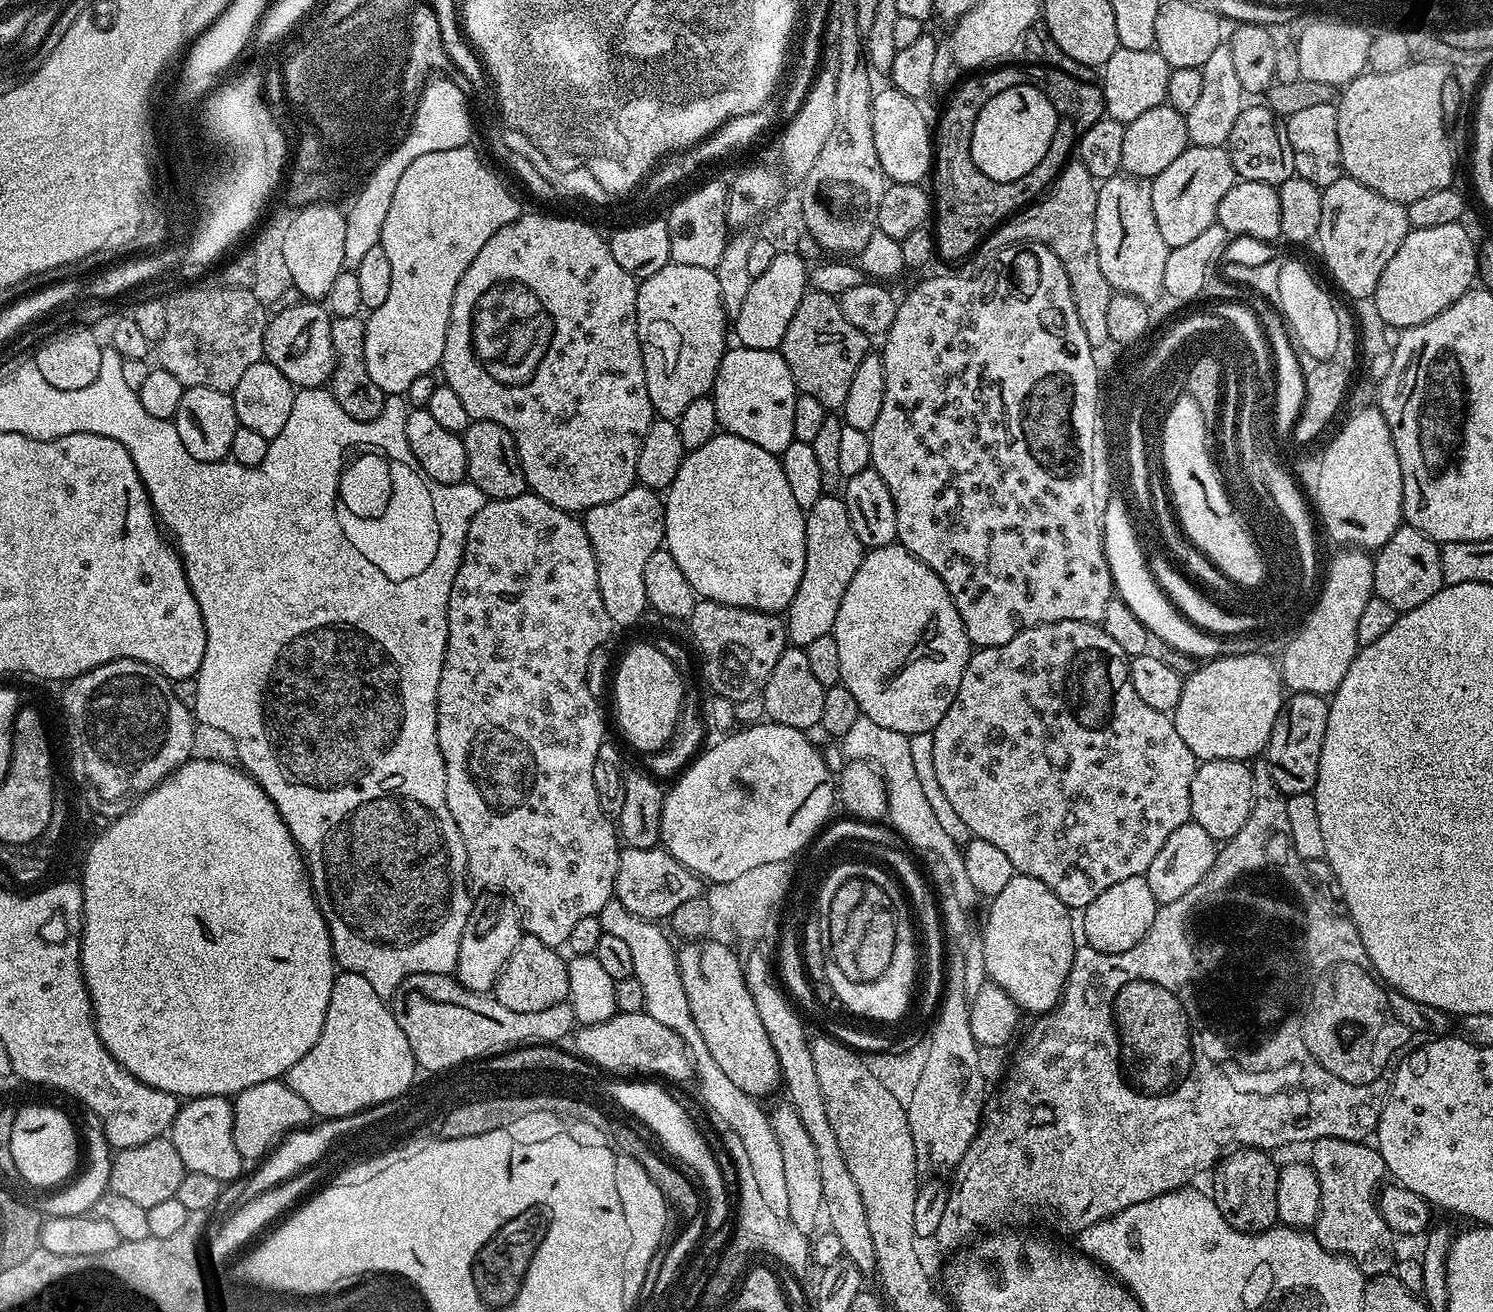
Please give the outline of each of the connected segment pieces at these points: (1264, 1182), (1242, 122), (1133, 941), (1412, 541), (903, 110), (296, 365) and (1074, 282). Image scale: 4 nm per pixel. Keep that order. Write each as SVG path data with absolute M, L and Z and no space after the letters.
M1237 1147L1235 1151L1229 1151L1211 1173L1212 1201L1218 1206L1222 1218L1226 1218L1226 1222L1238 1231L1264 1232L1277 1223L1280 1168L1268 1157L1271 1155L1267 1151L1242 1147Z
M1249 103L1240 111L1234 121L1234 130L1230 130L1226 147L1230 154L1230 162L1241 180L1279 186L1296 175L1294 150L1290 150L1285 121L1274 113L1267 103Z
M1147 875L1125 878L1123 882L1110 886L1110 890L1102 890L1102 894L1082 910L1087 947L1106 954L1122 954L1130 950L1130 946L1138 946L1154 922L1157 907Z
M1401 526L1392 535L1390 542L1386 542L1375 553L1375 595L1386 598L1386 602L1390 602L1390 606L1394 606L1397 613L1409 612L1410 610L1414 610L1414 606L1422 606L1422 602L1426 602L1426 598L1434 598L1434 594L1438 594L1438 590L1442 587L1445 587L1445 583L1444 575L1442 574L1442 562L1440 561L1440 545L1436 541L1431 540L1426 534L1422 534L1422 530Z
M885 86L881 92L879 89L872 97L874 150L878 150L885 177L894 184L921 183L934 168L934 136L923 110L916 104L917 97L902 94L902 90L891 86Z
M297 302L275 314L277 316L273 320L271 317L264 326L264 359L278 366L297 389L327 385L334 363L330 342L333 317L327 307L320 302Z
M1068 162L1043 196L1016 215L1008 217L986 237L986 248L988 244L993 254L1023 240L1038 242L1055 254L1066 270L1066 278L1070 278L1078 322L1082 322L1086 342L1090 342L1093 350L1100 350L1103 344L1109 343L1110 314L1106 310L1113 296L1110 282L1106 282L1102 266L1098 266L1098 246L1094 238L1097 191L1098 181L1092 177L1090 170L1078 162Z

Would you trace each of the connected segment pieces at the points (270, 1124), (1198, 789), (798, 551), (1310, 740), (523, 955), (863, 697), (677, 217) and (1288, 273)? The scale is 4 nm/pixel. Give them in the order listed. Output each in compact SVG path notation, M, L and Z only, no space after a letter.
M271 1080L270 1082L258 1082L258 1086L250 1086L246 1090L236 1093L232 1100L232 1113L234 1114L234 1146L238 1154L246 1162L260 1162L265 1159L289 1134L311 1125L314 1114L294 1090L283 1080Z
M1205 760L1197 763L1196 773L1190 782L1190 810L1194 823L1202 826L1202 830L1206 830L1206 834L1210 834L1210 838L1214 838L1217 842L1234 838L1234 834L1238 834L1238 830L1242 830L1251 809L1252 768L1245 761Z
M717 434L714 438L710 438L710 442L706 442L706 446L698 446L698 450L687 453L682 462L682 466L678 470L678 478L674 478L674 482L666 490L663 497L664 502L664 544L670 554L674 554L674 562L678 562L678 567L682 570L682 574L686 574L690 586L696 591L697 597L713 600L719 604L726 606L734 606L735 608L753 608L756 612L770 612L773 614L783 613L790 606L790 602L794 598L794 590L798 590L798 582L802 582L802 570L806 566L806 526L804 525L805 509L798 506L798 501L794 499L794 493L791 492L790 486L786 482L786 474L780 465L779 455L775 452L767 452L762 450L762 446L754 446L754 442L746 442L746 438L738 438L737 436L729 436L727 434Z
M1291 693L1280 706L1280 713L1272 727L1266 749L1267 763L1274 778L1274 786L1289 797L1311 792L1318 778L1318 758L1322 758L1322 738L1326 738L1326 718L1329 701L1318 694Z
M524 934L521 935L518 946L514 946L514 950L510 954L508 961L504 963L504 969L500 971L500 976L496 980L496 987L494 989L494 998L502 1006L506 1006L506 1010L514 1010L515 1012L529 1012L530 1010L547 1010L549 1006L558 1006L565 1003L568 999L568 966L565 957L560 957L561 953L555 948L546 946L546 942L538 942L538 938Z
M898 542L865 551L864 561L858 566L858 574L850 578L850 586L846 586L846 594L842 594L842 606L838 606L838 618L830 635L838 642L838 659L842 666L840 683L846 690L850 690L850 694L854 694L854 702L858 702L861 716L878 722L878 726L886 726L886 730L898 730L907 737L923 732L931 733L938 726L938 722L942 722L942 714L946 714L946 710L950 710L950 706L956 701L958 686L962 683L962 674L966 674L966 662L974 651L974 645L970 643L966 634L966 626L962 626L962 618L942 578L938 578L938 574L934 574L930 566L923 564L918 557L910 554L910 550L906 550Z
M712 180L709 184L694 189L689 196L681 195L676 204L667 209L671 263L716 269L730 237L727 220L728 187L724 180Z
M1285 259L1281 263L1280 269L1278 270L1278 278L1276 279L1276 289L1278 290L1278 308L1281 308L1281 310L1279 308L1279 311L1282 313L1287 327L1290 329L1299 351L1305 352L1306 354L1314 354L1314 358L1329 360L1334 354L1338 343L1338 319L1335 309L1337 301L1328 297L1327 290L1312 277L1311 270L1300 260L1287 261Z

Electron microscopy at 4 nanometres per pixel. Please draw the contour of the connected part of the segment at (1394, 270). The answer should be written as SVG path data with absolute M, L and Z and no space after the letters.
M1460 223L1411 229L1378 278L1375 315L1389 329L1413 328L1458 302L1477 276L1477 245L1470 242Z

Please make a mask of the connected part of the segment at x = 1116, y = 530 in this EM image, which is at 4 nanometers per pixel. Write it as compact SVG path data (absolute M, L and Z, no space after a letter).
M1116 498L1109 499L1106 506L1106 518L1104 519L1104 553L1112 571L1112 583L1115 595L1119 599L1124 600L1126 606L1130 606L1130 610L1134 610L1134 614L1138 614L1138 619L1143 622L1153 637L1159 643L1161 640L1164 643L1162 645L1167 646L1169 649L1176 649L1197 658L1216 658L1221 653L1235 654L1237 656L1249 655L1251 646L1245 641L1243 636L1229 638L1224 645L1216 644L1216 640L1208 640L1208 636L1200 636L1200 632L1192 632L1192 628L1188 628L1188 624L1184 624L1184 621L1180 620L1180 616L1176 616L1176 612L1172 611L1172 608L1169 608L1168 604L1164 603L1164 596L1160 596L1160 592L1156 592L1156 584L1152 584L1152 580L1148 580L1148 572L1144 572L1144 560L1140 560L1140 548L1136 548L1138 528L1129 513L1127 503L1123 499L1120 500L1116 500Z

